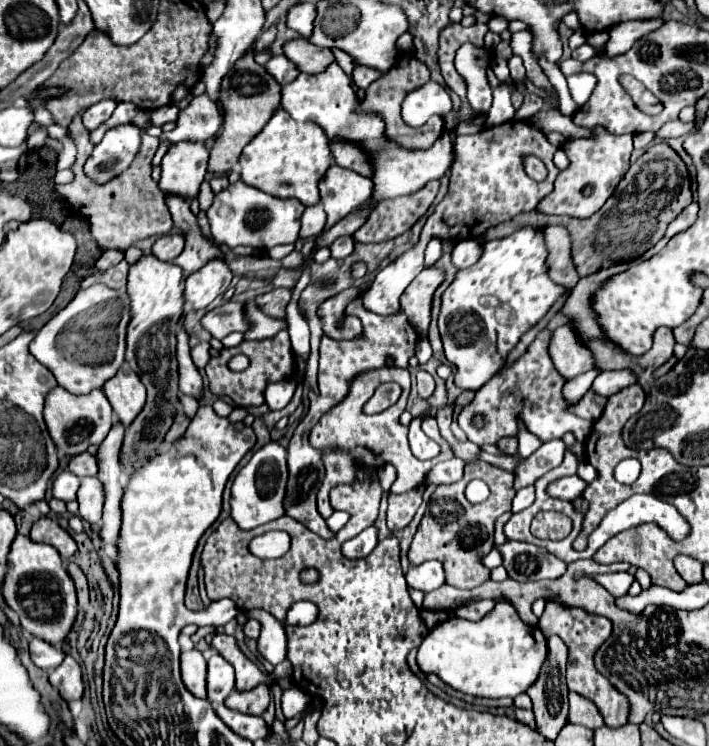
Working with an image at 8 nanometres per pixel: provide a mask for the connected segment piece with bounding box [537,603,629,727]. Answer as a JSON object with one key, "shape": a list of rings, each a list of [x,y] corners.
{"shape":[[[547,603],[537,627],[543,631],[545,637],[559,635],[567,643],[567,647],[569,647],[569,663],[567,663],[569,691],[575,691],[575,693],[591,699],[599,707],[599,711],[605,719],[605,725],[609,725],[609,727],[625,725],[627,723],[627,709],[629,709],[627,699],[619,691],[615,691],[615,687],[593,667],[595,651],[611,635],[609,619],[589,615],[583,609],[567,609],[561,603]]]}

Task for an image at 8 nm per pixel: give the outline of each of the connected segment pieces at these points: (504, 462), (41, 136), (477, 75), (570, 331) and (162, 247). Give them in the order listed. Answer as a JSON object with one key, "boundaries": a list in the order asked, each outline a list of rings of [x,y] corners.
{"boundaries":[[[[483,450],[480,451],[480,457],[482,457],[482,461],[488,462],[495,466],[501,467],[507,471],[512,471],[515,469],[517,465],[517,461],[519,461],[519,456],[516,455],[493,455],[487,453]]],[[[44,127],[36,130],[27,140],[27,147],[29,149],[39,149],[44,144],[44,141],[48,137],[48,133]]],[[[472,43],[461,45],[455,55],[455,69],[467,85],[467,101],[477,115],[485,115],[493,101],[493,89],[487,79],[487,67],[493,59],[495,55],[489,49]]],[[[563,325],[553,331],[549,353],[555,369],[565,377],[577,377],[595,365],[591,351],[579,341],[579,331],[573,325]]],[[[171,235],[171,237],[159,237],[151,249],[151,253],[161,259],[161,261],[173,261],[179,253],[181,247],[185,243],[181,243],[181,235]]]]}

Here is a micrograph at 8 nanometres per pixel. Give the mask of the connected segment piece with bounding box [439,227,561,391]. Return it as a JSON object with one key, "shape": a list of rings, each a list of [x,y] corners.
{"shape":[[[521,227],[513,235],[497,241],[487,241],[483,245],[481,259],[457,273],[457,279],[443,293],[443,305],[439,315],[439,331],[445,347],[447,359],[457,367],[455,385],[459,389],[479,391],[507,361],[509,351],[517,345],[519,337],[539,323],[551,305],[561,297],[561,285],[553,283],[547,273],[547,247],[543,239],[543,229]]]}

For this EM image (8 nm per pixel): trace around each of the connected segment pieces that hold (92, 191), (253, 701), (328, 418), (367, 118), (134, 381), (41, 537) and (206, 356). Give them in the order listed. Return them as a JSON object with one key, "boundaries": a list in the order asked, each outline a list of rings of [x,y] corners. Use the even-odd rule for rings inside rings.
{"boundaries":[[[[139,111],[135,115],[133,123],[141,129],[141,149],[135,155],[129,169],[123,171],[121,175],[117,175],[115,179],[107,181],[105,185],[99,185],[99,183],[91,181],[83,171],[83,165],[89,159],[95,145],[89,141],[89,129],[81,123],[81,115],[77,115],[73,119],[73,123],[69,125],[69,131],[71,131],[71,135],[75,139],[75,145],[77,145],[77,161],[73,165],[75,181],[69,183],[69,185],[59,185],[57,191],[75,209],[79,209],[83,215],[87,215],[87,219],[91,219],[93,239],[97,243],[101,243],[103,251],[107,251],[107,249],[123,251],[123,249],[135,245],[141,239],[147,239],[147,237],[153,237],[153,235],[157,235],[157,237],[167,235],[173,227],[171,213],[165,205],[165,199],[163,199],[157,183],[151,179],[151,159],[153,159],[153,155],[157,151],[157,145],[159,145],[159,141],[155,137],[147,135],[147,129],[151,127],[151,113],[149,111]]],[[[259,683],[257,687],[249,689],[249,691],[233,691],[227,699],[225,705],[229,709],[247,713],[247,715],[261,715],[267,707],[269,707],[271,695],[269,695],[269,685],[267,683]]],[[[383,367],[359,373],[351,381],[347,397],[343,401],[339,401],[335,407],[331,407],[327,413],[323,413],[323,417],[319,419],[319,423],[313,427],[313,431],[311,431],[311,443],[313,443],[313,447],[325,451],[325,469],[327,469],[325,481],[323,481],[323,485],[319,489],[319,495],[317,495],[317,507],[319,507],[319,513],[321,513],[323,519],[329,519],[331,513],[333,513],[333,507],[329,503],[329,491],[331,491],[331,487],[335,487],[339,483],[349,483],[349,479],[353,479],[353,475],[357,475],[357,471],[355,471],[357,463],[365,463],[365,467],[369,467],[369,469],[379,469],[381,465],[391,463],[397,472],[397,478],[393,483],[393,487],[391,487],[391,493],[401,495],[401,493],[405,493],[405,491],[415,489],[417,485],[421,485],[421,481],[427,477],[429,469],[435,463],[447,461],[447,459],[453,457],[453,451],[451,451],[449,443],[441,437],[435,419],[425,419],[423,421],[423,431],[425,431],[427,437],[431,437],[435,443],[439,443],[441,453],[435,459],[429,459],[429,461],[421,461],[421,459],[417,459],[411,453],[407,439],[409,429],[399,422],[399,415],[403,413],[403,409],[407,405],[407,399],[409,399],[409,391],[411,391],[409,369]],[[391,381],[395,381],[395,383],[401,385],[401,389],[403,389],[401,399],[393,407],[385,409],[383,413],[365,415],[362,408],[372,397],[375,389],[380,384]],[[331,447],[339,447],[339,451],[331,451]],[[367,449],[373,451],[377,457],[367,457]]],[[[329,65],[325,73],[321,75],[305,75],[301,73],[293,83],[285,85],[283,91],[283,109],[297,121],[297,123],[315,123],[319,125],[325,135],[333,139],[341,139],[347,143],[355,143],[361,147],[369,161],[373,163],[373,183],[375,183],[375,201],[381,203],[385,199],[401,197],[401,195],[411,195],[419,191],[427,181],[431,179],[441,179],[443,173],[451,167],[453,163],[453,149],[449,141],[449,133],[443,133],[441,139],[429,149],[405,149],[399,143],[393,143],[385,135],[385,121],[379,113],[365,113],[359,111],[361,99],[357,97],[353,89],[351,77],[337,65]]],[[[125,363],[121,371],[109,383],[105,383],[105,395],[117,413],[121,425],[131,425],[133,419],[139,415],[139,411],[145,405],[145,385],[141,379],[137,379],[137,373]]],[[[41,517],[39,521],[33,523],[31,539],[37,543],[53,545],[59,551],[63,561],[67,561],[77,551],[75,539],[57,523],[57,519],[51,519],[51,517]]],[[[201,341],[201,343],[197,343],[197,345],[193,347],[193,351],[191,351],[191,355],[193,355],[193,361],[195,361],[195,365],[197,365],[201,371],[205,369],[207,361],[211,359],[211,353],[209,353],[209,349],[211,349],[211,345],[209,345],[207,341]]]]}

